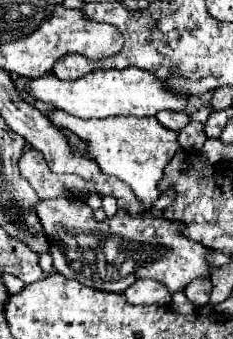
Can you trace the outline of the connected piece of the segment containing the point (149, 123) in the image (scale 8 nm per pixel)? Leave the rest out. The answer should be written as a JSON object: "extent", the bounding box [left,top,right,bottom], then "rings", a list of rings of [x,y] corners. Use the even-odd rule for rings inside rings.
{"extent":[47,108,179,206],"rings":[[[55,108],[47,112],[47,118],[59,130],[67,130],[79,140],[87,142],[89,158],[93,158],[105,174],[127,182],[145,206],[153,206],[153,202],[159,198],[157,182],[163,178],[163,168],[179,150],[177,132],[163,128],[155,116],[109,116],[103,120],[83,120]]]}

